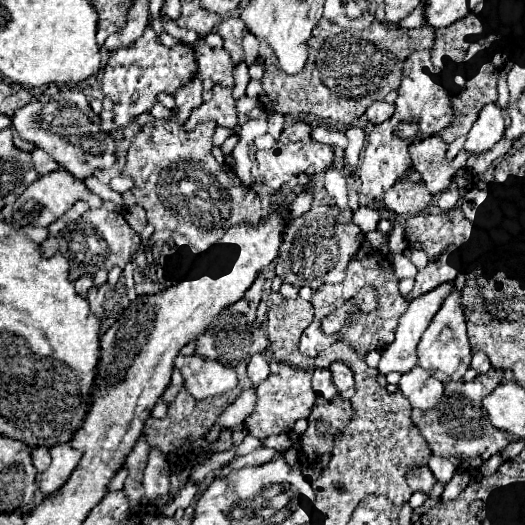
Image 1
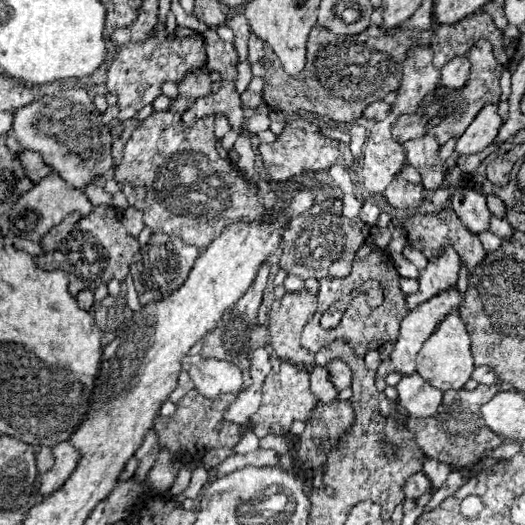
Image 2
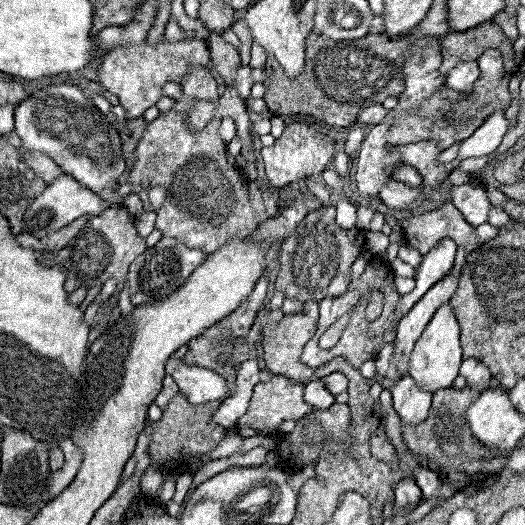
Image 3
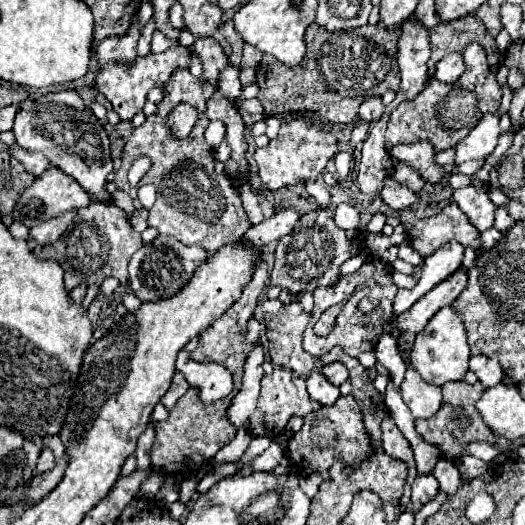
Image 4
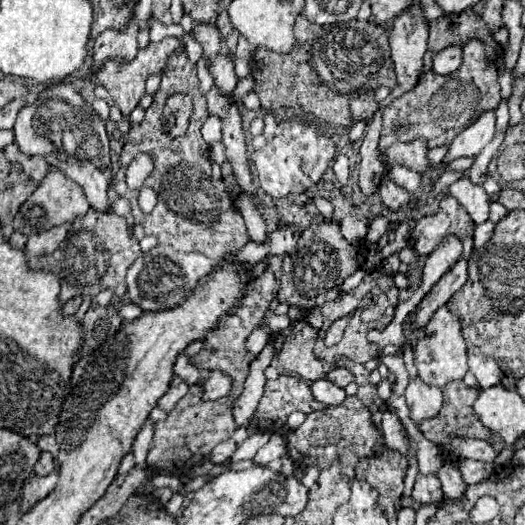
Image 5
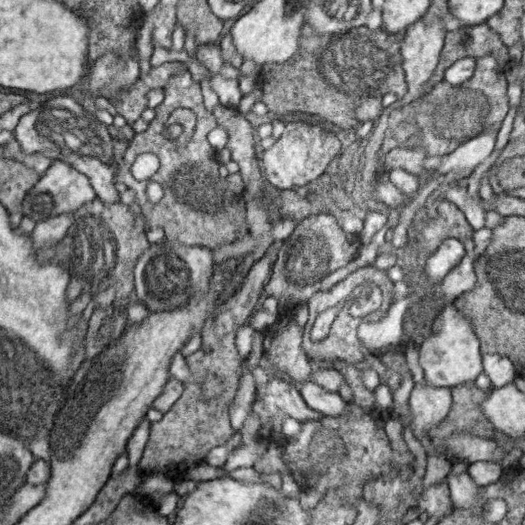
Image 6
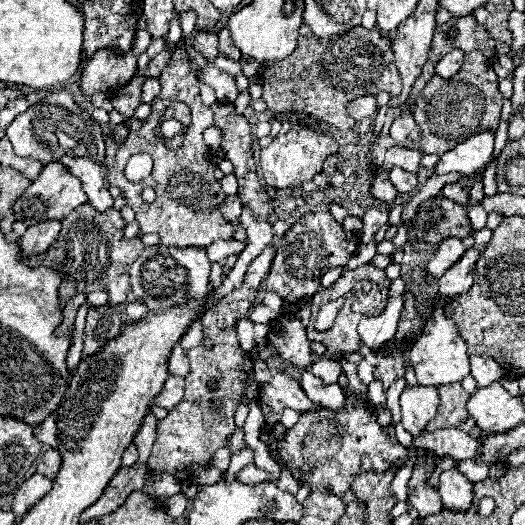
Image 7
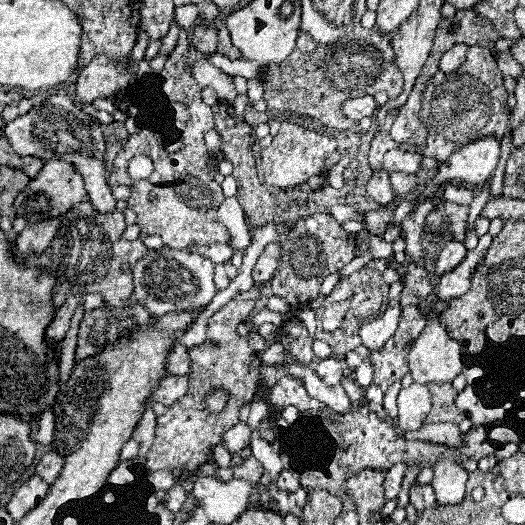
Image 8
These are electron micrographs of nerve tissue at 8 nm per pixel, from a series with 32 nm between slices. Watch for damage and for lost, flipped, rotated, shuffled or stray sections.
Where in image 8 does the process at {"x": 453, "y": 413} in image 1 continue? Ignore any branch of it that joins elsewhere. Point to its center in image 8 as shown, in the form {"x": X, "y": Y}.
{"x": 443, "y": 406}

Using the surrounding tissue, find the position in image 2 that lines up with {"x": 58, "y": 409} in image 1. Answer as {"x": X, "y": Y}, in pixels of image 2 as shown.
{"x": 62, "y": 414}

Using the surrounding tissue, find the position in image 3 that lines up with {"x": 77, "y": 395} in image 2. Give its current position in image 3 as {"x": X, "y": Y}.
{"x": 73, "y": 390}

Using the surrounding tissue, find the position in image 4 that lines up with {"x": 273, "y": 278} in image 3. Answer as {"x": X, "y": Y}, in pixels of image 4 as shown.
{"x": 270, "y": 270}

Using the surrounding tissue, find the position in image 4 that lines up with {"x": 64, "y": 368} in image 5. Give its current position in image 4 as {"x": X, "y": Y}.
{"x": 69, "y": 362}

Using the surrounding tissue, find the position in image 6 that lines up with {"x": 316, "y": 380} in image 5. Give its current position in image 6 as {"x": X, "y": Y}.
{"x": 307, "y": 383}

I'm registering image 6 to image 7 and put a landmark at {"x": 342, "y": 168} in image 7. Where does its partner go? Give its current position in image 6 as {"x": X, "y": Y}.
{"x": 345, "y": 169}

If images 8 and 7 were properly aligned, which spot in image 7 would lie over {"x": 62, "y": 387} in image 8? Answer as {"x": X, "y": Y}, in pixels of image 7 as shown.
{"x": 66, "y": 386}

